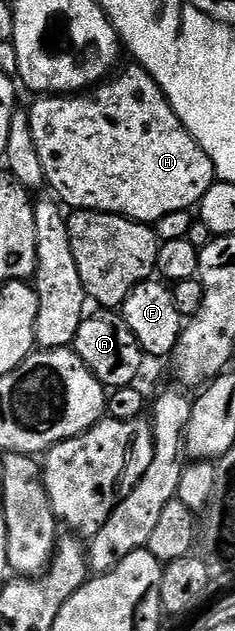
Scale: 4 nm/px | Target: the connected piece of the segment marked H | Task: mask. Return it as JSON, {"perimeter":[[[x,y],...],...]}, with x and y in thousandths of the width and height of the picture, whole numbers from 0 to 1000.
{"perimeter":[[[553,100],[553,108],[532,108],[498,122],[451,125],[409,135],[391,143],[357,149],[191,149],[119,173],[123,192],[132,193],[132,212],[149,219],[149,238],[166,238],[166,257],[183,257],[196,293],[277,323],[298,323],[298,331],[353,336],[468,336],[481,342],[532,342],[549,349],[583,349],[600,355],[664,357],[677,345],[711,345],[711,339],[745,339],[745,333],[821,333],[843,328],[881,307],[881,301],[915,288],[915,274],[898,250],[838,228],[838,220],[779,200],[779,193],[745,181],[745,174],[719,166],[719,158],[694,149],[694,143],[643,124],[643,117],[596,101]]]}

